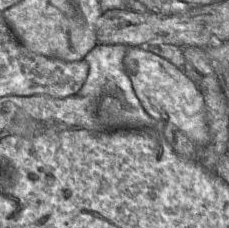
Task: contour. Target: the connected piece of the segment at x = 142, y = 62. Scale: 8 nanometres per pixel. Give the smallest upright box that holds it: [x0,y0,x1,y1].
[123,46,210,149]

